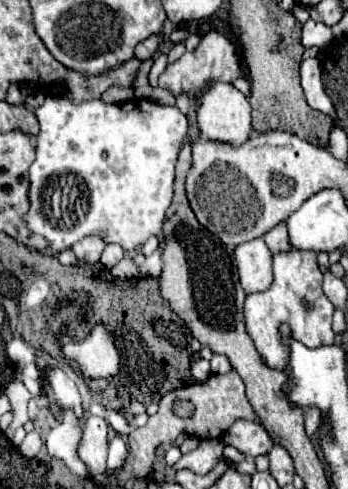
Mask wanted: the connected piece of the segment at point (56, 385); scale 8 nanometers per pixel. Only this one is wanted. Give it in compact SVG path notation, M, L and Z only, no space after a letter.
M54 367L48 375L48 383L52 389L52 395L60 407L70 407L76 417L84 419L84 407L82 407L82 395L76 387L76 383L58 367Z

